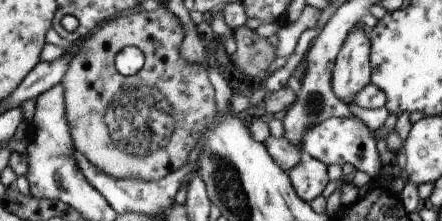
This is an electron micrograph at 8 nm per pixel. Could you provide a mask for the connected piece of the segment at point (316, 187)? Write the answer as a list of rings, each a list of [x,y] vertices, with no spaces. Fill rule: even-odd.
[[[310,157],[304,162],[298,161],[290,170],[287,170],[294,192],[303,201],[309,203],[324,190],[328,182],[326,168],[323,162]]]

